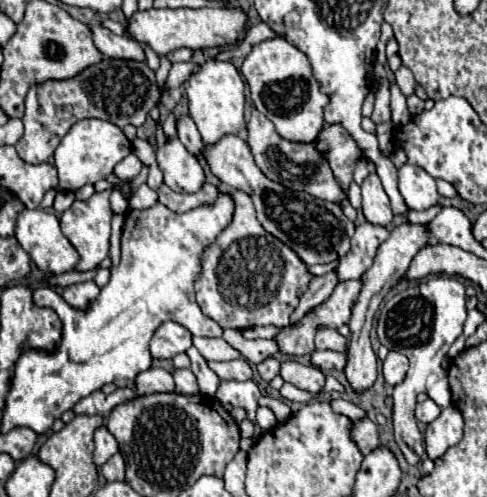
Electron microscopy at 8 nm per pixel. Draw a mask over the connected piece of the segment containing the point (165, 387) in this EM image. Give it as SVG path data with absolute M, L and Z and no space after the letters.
M152 367L148 371L142 371L138 377L136 377L136 393L138 395L150 395L150 393L170 393L174 391L176 385L174 385L174 379L172 375L166 371L166 369L158 369L158 367Z

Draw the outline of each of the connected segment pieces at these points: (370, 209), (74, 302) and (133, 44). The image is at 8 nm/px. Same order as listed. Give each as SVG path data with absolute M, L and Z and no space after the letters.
M376 173L368 175L362 181L362 209L366 221L372 225L386 227L388 223L392 223L394 213L390 209L390 199L386 197L386 191L382 189Z
M86 281L86 283L76 283L66 287L62 297L74 309L88 309L90 303L98 297L98 293L100 293L100 287L94 285L94 281Z
M100 23L92 25L92 33L94 33L94 43L96 47L108 55L110 59L132 59L132 61L146 61L144 49L138 41L130 39L130 37L120 37L110 33L108 29L104 29Z

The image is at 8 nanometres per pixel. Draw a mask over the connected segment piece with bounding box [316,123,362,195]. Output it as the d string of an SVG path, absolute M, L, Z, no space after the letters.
M338 123L324 125L316 135L316 151L320 151L330 163L332 175L344 195L348 195L348 187L354 181L354 167L362 159L362 149L352 139L352 135Z

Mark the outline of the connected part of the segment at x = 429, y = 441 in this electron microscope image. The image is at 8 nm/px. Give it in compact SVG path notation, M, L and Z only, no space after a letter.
M450 405L442 409L436 421L428 423L426 429L426 451L430 459L438 459L444 451L462 439L462 413L458 407Z

